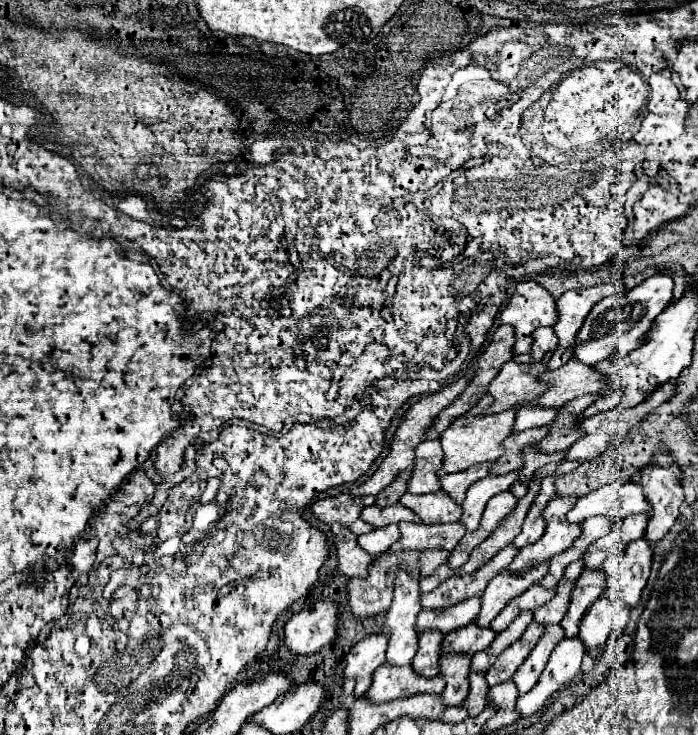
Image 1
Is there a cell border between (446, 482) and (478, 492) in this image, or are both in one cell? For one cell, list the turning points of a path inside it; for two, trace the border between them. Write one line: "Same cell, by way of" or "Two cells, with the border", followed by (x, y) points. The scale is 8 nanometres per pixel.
Two cells, with the border (461, 506), (463, 504), (463, 501), (465, 500), (467, 489), (473, 483), (480, 481), (481, 479), (483, 479), (483, 477), (486, 477), (488, 475)

